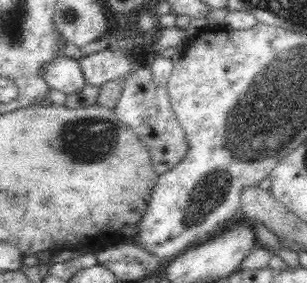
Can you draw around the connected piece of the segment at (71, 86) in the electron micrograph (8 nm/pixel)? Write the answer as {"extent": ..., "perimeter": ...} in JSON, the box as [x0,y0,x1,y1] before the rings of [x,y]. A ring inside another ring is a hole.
{"extent":[41,55,86,95],"perimeter":[[[63,55],[49,61],[41,74],[51,89],[66,95],[81,92],[86,84],[78,60]]]}

